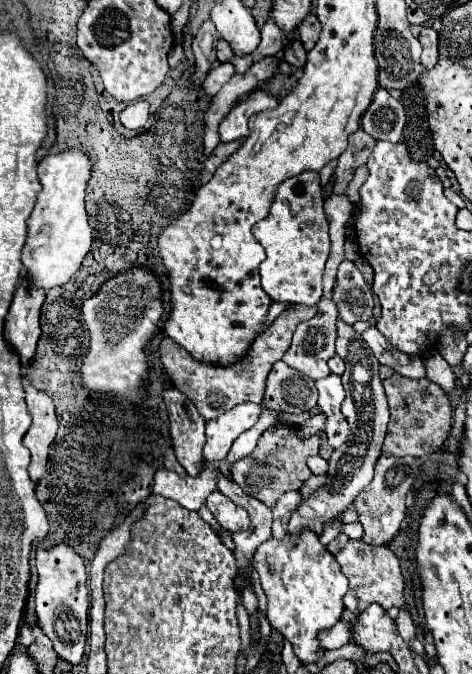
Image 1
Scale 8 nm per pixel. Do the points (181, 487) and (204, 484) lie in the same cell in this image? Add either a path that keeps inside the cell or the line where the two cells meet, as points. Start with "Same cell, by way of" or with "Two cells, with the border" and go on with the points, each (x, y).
Same cell, by way of (194, 494)

